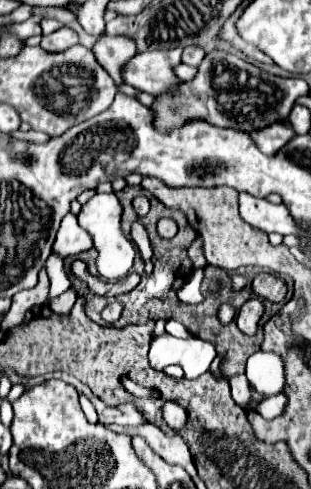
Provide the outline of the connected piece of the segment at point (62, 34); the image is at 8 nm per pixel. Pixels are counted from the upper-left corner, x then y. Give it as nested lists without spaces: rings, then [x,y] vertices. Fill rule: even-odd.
[[[60,27],[60,29],[56,29],[50,35],[42,35],[40,47],[46,49],[48,53],[58,53],[58,51],[64,51],[64,49],[76,45],[76,43],[78,43],[76,31],[72,31],[68,27]]]

